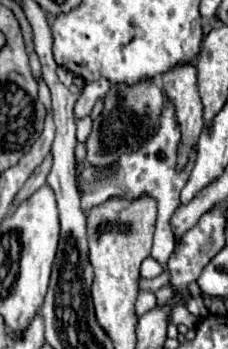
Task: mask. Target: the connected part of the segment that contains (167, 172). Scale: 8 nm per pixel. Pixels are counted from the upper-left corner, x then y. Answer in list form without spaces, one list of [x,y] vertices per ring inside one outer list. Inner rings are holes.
[[[170,105],[162,111],[160,127],[150,141],[146,141],[140,149],[136,149],[132,153],[122,153],[118,157],[116,165],[112,165],[112,167],[100,169],[94,165],[86,165],[76,181],[84,213],[88,213],[92,207],[104,205],[108,199],[114,199],[114,197],[134,201],[142,195],[148,195],[158,203],[158,227],[160,229],[158,229],[158,247],[152,247],[152,257],[162,265],[164,271],[156,279],[150,279],[150,281],[140,279],[140,291],[144,291],[144,289],[158,291],[162,285],[166,285],[170,281],[168,259],[172,257],[172,251],[176,247],[170,219],[172,219],[174,211],[180,207],[180,191],[188,183],[188,177],[196,163],[196,147],[194,147],[188,155],[188,163],[184,165],[184,169],[178,169],[178,147],[180,147],[180,127],[176,121],[176,109],[174,109],[174,105]]]

